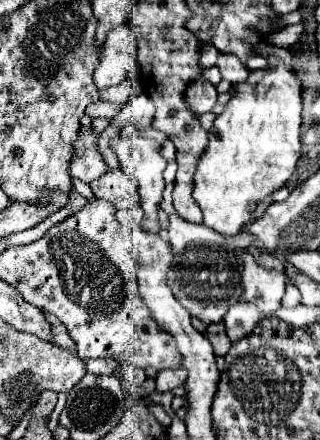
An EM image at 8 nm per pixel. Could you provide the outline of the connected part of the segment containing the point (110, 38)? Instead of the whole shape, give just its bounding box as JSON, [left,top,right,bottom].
[93,23,137,89]

